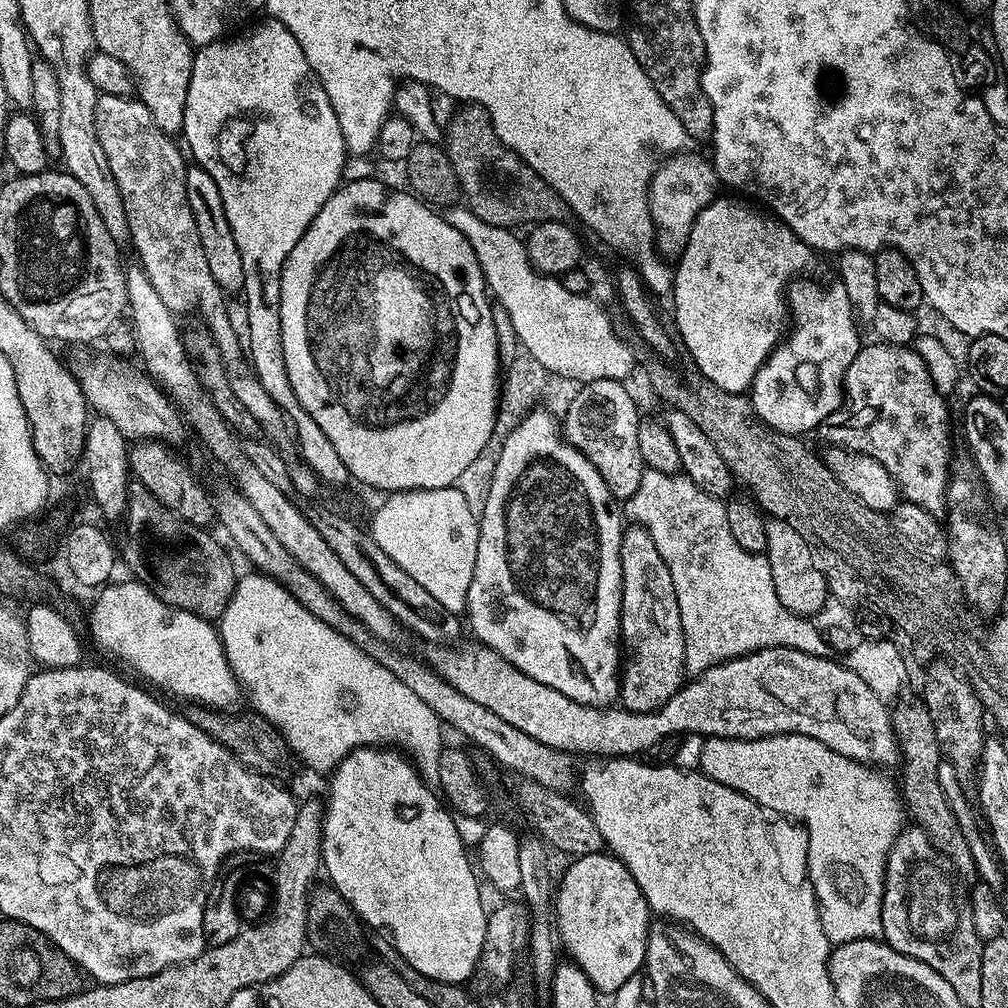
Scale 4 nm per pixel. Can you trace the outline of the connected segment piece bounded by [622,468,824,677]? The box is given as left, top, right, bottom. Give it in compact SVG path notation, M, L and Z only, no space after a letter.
M645 468L642 474L642 483L638 490L628 499L622 508L623 515L628 516L629 521L635 522L639 527L645 528L654 538L654 546L658 546L658 554L662 554L662 562L666 562L666 570L670 570L670 579L674 582L674 594L678 598L678 614L682 614L682 634L684 635L684 670L689 677L700 676L710 666L732 660L735 656L744 656L748 652L757 652L763 648L793 648L794 650L812 649L812 651L824 652L824 646L817 639L816 634L808 624L793 619L788 612L783 610L782 602L776 593L774 578L770 571L770 562L767 555L744 552L742 546L735 541L735 536L730 534L730 522L728 521L728 509L723 499L706 494L691 478L683 474L662 474L662 470Z

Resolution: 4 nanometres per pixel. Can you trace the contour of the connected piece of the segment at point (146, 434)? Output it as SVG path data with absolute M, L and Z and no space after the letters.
M111 354L92 356L81 368L78 379L84 397L99 415L110 419L127 438L155 438L165 442L180 428L182 416L169 395L146 374L127 372L121 361Z

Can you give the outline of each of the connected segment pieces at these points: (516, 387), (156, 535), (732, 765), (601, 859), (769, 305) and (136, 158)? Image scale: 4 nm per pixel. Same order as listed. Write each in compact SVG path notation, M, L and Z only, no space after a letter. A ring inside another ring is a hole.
M493 309L492 317L494 318L501 371L504 373L501 399L500 405L497 407L496 424L492 431L492 439L483 448L482 453L479 454L471 467L473 471L484 470L488 474L496 466L496 458L505 438L509 436L511 430L514 430L515 426L518 426L522 418L528 416L537 405L544 407L558 418L563 417L585 385L580 379L568 378L566 375L554 374L553 371L548 371L542 362L538 362L529 356L528 351L520 343L510 323L509 314L504 309ZM538 402L541 404L536 404Z
M139 482L128 485L127 511L122 516L122 523L128 531L128 541L122 544L122 560L128 563L128 568L133 577L140 583L148 585L158 598L162 598L170 606L193 612L195 616L205 618L219 617L236 588L238 571L232 565L228 552L208 533L203 527L188 523L176 513L168 511L142 486Z
M713 736L705 739L704 742L704 763L702 771L705 776L712 776L714 782L728 784L734 790L746 794L761 808L773 810L776 808L775 815L780 818L791 818L799 822L804 831L808 833L808 877L813 888L816 889L816 905L820 911L820 919L824 921L824 933L830 938L833 945L854 942L858 938L876 938L882 932L882 873L888 866L888 855L898 837L901 829L906 824L906 812L902 807L902 792L892 780L887 780L885 773L867 764L859 764L857 760L846 758L842 754L832 752L830 746L817 744L814 738L805 736L764 736L760 740L745 742L742 740L731 740L721 736Z
M593 850L586 856L575 857L571 861L572 864L564 872L564 877L559 877L558 887L554 892L554 903L557 912L557 930L559 932L559 943L569 952L571 963L576 964L586 974L586 978L590 978L590 982L596 987L597 993L611 994L618 990L618 986L622 986L622 982L626 982L626 978L630 978L634 973L641 971L645 967L644 955L646 954L646 946L648 945L648 934L650 931L650 909L646 898L642 894L642 890L638 890L638 884L634 882L634 878L630 874L630 870L626 870L626 866L616 855L609 854L604 850Z
M717 198L710 201L700 211L698 218L694 222L694 226L690 230L688 240L684 243L684 250L679 253L678 259L675 261L670 295L672 295L672 312L676 315L677 329L675 328L675 331L678 333L679 343L680 340L684 343L685 348L692 355L693 362L696 363L697 368L704 375L703 379L716 388L721 388L724 392L739 392L744 394L751 389L752 380L758 374L758 370L763 366L769 354L775 350L777 344L780 343L782 337L785 335L786 325L790 320L790 313L786 303L788 286L801 274L807 273L804 271L812 264L814 250L809 244L802 242L802 238L798 238L798 234L794 234L794 230L790 230L790 226L786 226L775 215L769 214L767 211L753 206L743 199L740 200L723 200L723 198Z
M97 95L96 129L98 142L102 142L102 150L106 150L106 162L110 162L110 174L114 174L114 182L122 194L130 226L130 242L136 246L136 252L140 255L139 267L143 268L150 278L154 290L158 290L158 298L166 302L173 314L196 311L204 319L203 327L214 338L225 361L233 362L232 360L238 359L240 354L242 356L242 340L241 337L240 340L236 337L236 328L228 317L228 308L224 305L226 293L218 286L218 282L214 282L214 274L210 274L210 265L206 262L206 253L202 250L202 240L198 238L198 226L194 226L194 214L190 214L190 202L186 202L188 168L186 163L184 164L185 153L181 145L176 145L172 141L175 139L169 133L163 132L154 122L148 107L132 96Z

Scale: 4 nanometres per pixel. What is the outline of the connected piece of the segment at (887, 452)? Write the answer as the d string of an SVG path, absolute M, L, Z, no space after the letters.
M865 343L863 347L861 347L858 355L854 358L854 362L850 362L850 370L846 372L846 378L844 379L844 395L846 399L838 410L834 410L834 414L830 414L820 423L818 436L821 436L824 440L829 440L827 442L829 445L838 448L847 448L850 452L861 452L870 458L874 458L878 462L882 462L882 466L886 466L886 470L896 480L897 488L900 489L905 497L920 498L918 496L923 494L924 488L928 488L929 498L939 501L946 488L950 475L950 465L954 460L954 454L952 454L952 436L948 433L948 404L943 400L945 397L931 380L926 362L922 360L912 346L899 348L893 344L871 343L872 344Z

